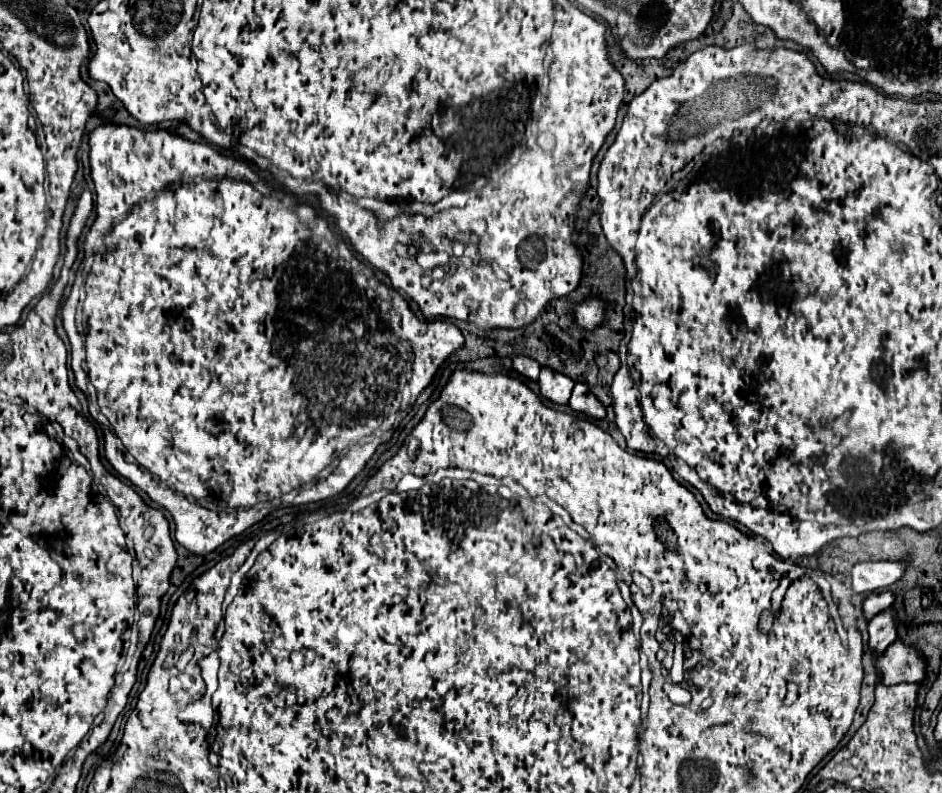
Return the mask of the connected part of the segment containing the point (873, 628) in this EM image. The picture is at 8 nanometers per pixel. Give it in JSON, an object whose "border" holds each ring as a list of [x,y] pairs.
{"border":[[[882,611],[878,613],[870,623],[868,623],[868,647],[872,649],[874,655],[882,655],[888,645],[896,641],[896,621],[894,621],[894,611]]]}

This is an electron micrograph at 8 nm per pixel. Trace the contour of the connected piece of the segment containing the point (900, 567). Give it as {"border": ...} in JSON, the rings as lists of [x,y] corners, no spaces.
{"border":[[[870,561],[856,563],[852,567],[852,591],[854,593],[874,593],[896,583],[904,573],[904,561]]]}

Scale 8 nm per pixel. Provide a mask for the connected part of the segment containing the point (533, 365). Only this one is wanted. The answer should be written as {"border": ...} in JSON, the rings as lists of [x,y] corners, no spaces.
{"border":[[[514,357],[512,369],[514,369],[518,375],[528,377],[530,381],[538,381],[540,365],[538,365],[534,359],[530,359],[530,357]]]}

